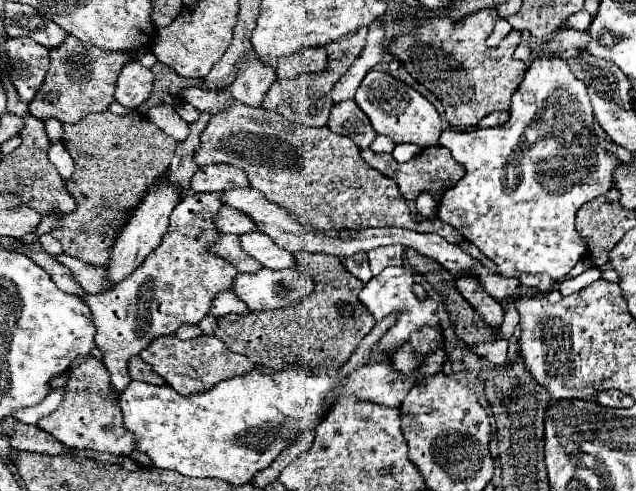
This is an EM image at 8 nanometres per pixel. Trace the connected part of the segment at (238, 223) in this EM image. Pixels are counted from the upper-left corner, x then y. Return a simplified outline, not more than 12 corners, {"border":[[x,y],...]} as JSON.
{"border":[[222,206],[216,226],[224,234],[256,232],[256,222],[232,206]]}

